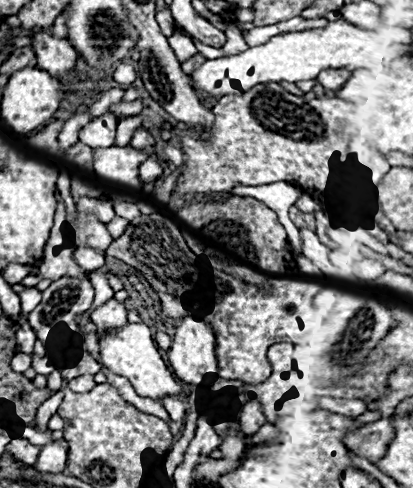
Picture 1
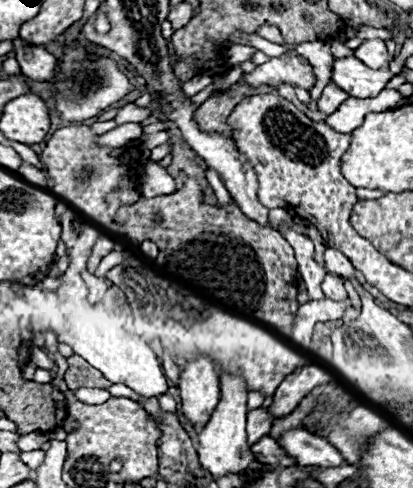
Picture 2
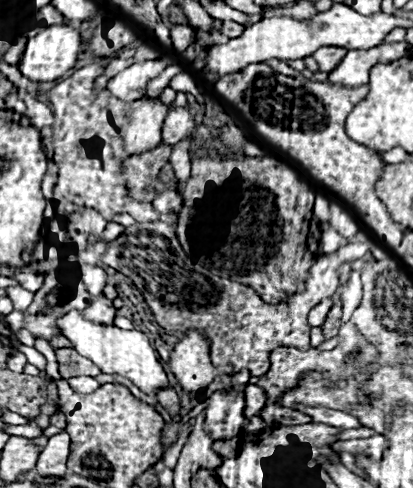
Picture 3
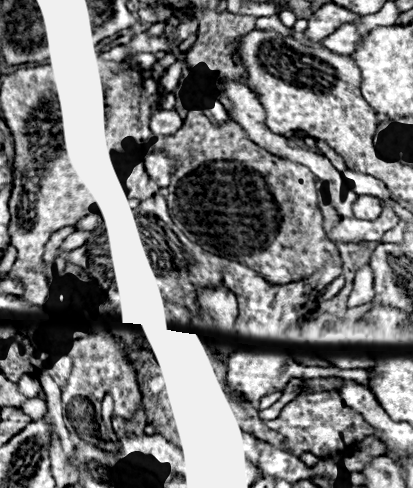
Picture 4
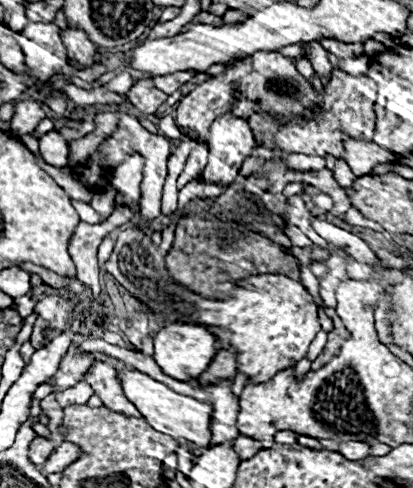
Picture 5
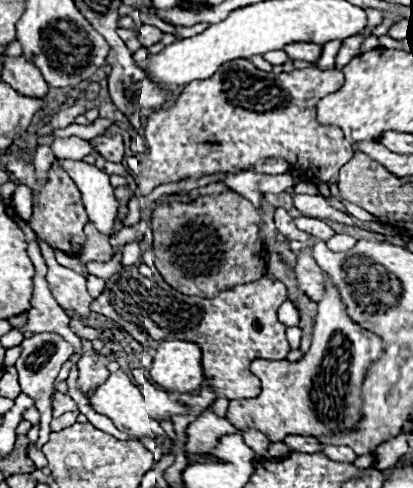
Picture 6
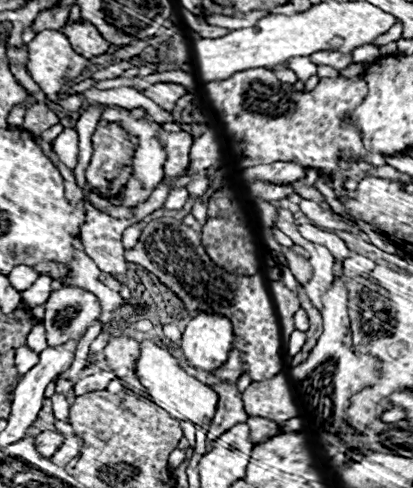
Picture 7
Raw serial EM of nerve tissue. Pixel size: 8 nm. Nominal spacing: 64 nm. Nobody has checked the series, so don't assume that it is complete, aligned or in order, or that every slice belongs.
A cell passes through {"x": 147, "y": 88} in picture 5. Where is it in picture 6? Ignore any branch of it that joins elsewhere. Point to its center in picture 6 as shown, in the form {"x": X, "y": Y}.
{"x": 111, "y": 148}

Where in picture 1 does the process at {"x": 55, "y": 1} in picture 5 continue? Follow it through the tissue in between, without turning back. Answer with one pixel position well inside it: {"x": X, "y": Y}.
{"x": 24, "y": 58}

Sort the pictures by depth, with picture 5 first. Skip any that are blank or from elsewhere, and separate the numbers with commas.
5, 7, 6, 1, 3, 2, 4

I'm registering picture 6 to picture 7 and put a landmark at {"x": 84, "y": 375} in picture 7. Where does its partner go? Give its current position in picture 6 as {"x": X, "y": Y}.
{"x": 54, "y": 414}

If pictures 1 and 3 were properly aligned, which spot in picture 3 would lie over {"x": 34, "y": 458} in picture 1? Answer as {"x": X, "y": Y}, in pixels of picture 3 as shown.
{"x": 39, "y": 452}

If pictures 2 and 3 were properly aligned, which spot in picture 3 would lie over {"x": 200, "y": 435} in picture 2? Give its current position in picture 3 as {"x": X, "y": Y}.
{"x": 200, "y": 411}

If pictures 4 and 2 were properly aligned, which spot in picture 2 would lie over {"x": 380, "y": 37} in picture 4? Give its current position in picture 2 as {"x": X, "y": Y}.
{"x": 371, "y": 120}

